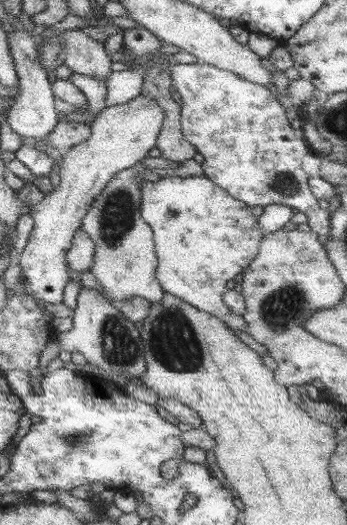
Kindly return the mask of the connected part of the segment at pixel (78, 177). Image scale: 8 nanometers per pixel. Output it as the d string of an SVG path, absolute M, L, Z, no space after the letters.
M140 95L126 104L106 107L91 124L92 136L86 142L77 144L64 152L60 184L52 192L46 194L40 203L31 207L30 215L34 220L34 229L29 235L23 253L16 260L25 275L27 293L32 295L41 305L64 302L64 290L66 290L68 282L71 281L71 266L68 264L69 252L76 231L83 226L84 217L88 214L92 202L102 194L116 173L132 168L148 157L148 152L157 146L166 118L165 110L159 102L156 102L156 99Z

